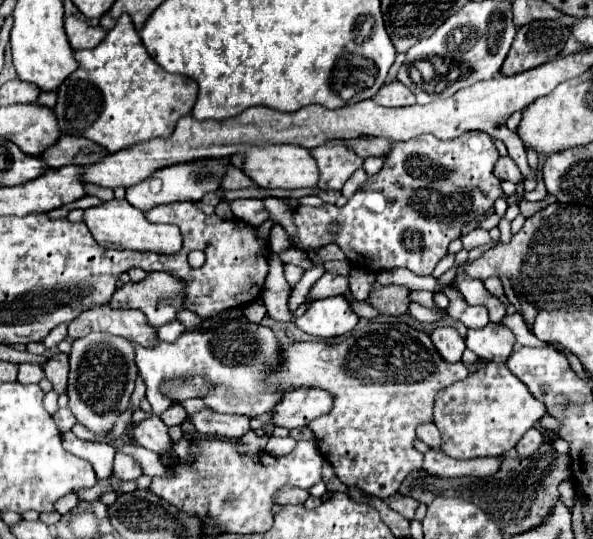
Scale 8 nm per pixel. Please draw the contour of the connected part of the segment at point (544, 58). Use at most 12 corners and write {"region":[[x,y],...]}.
{"region":[[526,24],[500,72],[510,76],[550,62],[568,40],[568,26]]}

